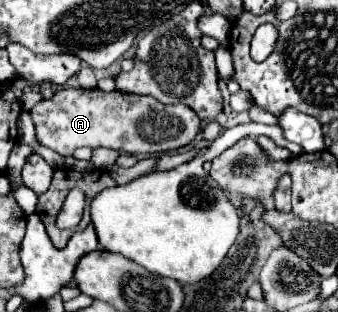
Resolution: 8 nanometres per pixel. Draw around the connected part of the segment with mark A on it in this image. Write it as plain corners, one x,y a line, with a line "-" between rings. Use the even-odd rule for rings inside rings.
64,88
52,98
40,100
30,116
36,126
36,138
40,144
52,148
62,156
72,156
76,148
114,148
128,154
160,154
164,150
176,150
194,140
200,130
200,118
186,104
166,106
152,96
138,96
126,92
104,92

